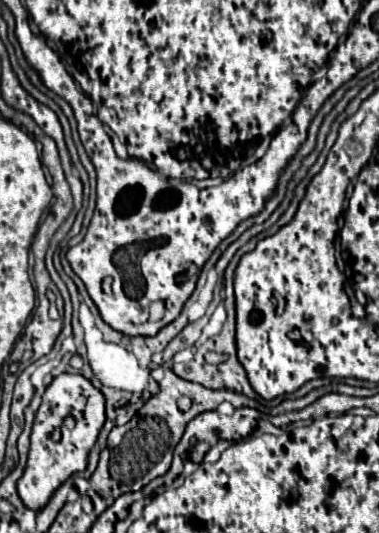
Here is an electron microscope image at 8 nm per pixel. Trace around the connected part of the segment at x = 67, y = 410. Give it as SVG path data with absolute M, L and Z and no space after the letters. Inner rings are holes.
M60 374L52 380L42 396L40 410L36 412L32 436L30 436L30 452L22 478L16 482L18 496L28 510L40 512L56 492L60 484L64 484L72 474L84 472L88 454L98 438L98 432L104 424L104 396L100 390L92 386L80 374ZM72 416L76 426L70 430L64 426L64 420Z

